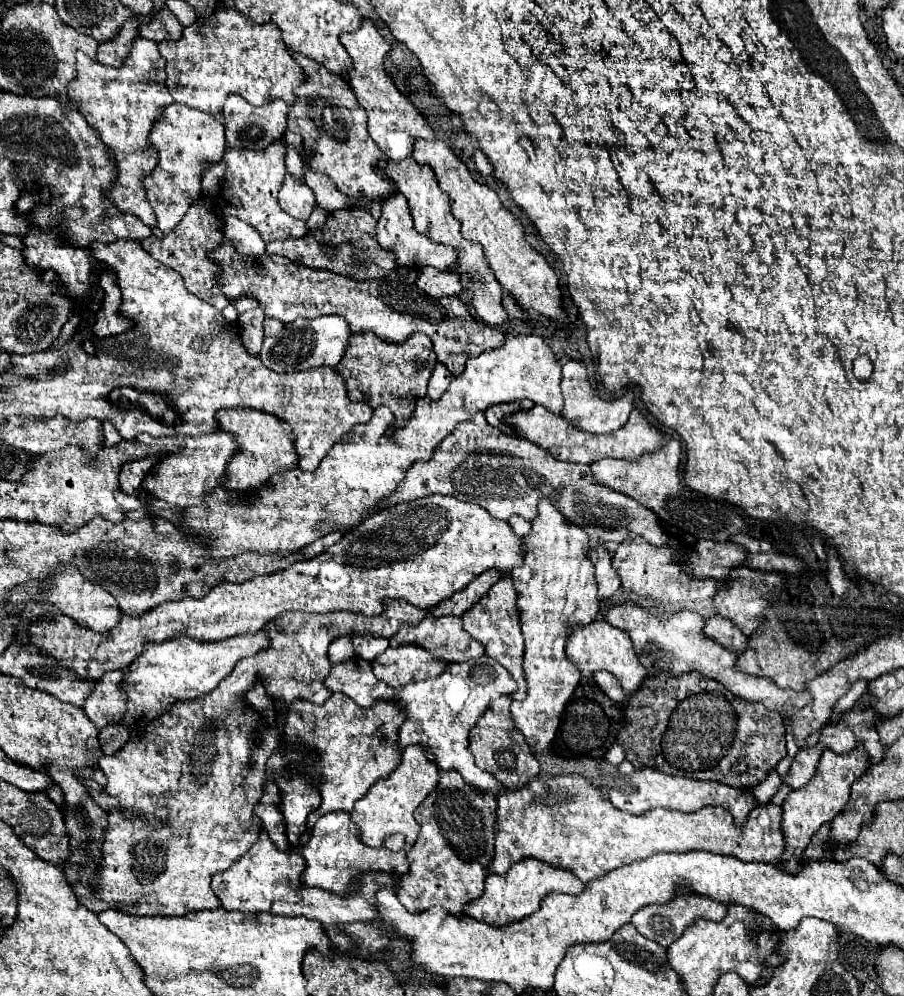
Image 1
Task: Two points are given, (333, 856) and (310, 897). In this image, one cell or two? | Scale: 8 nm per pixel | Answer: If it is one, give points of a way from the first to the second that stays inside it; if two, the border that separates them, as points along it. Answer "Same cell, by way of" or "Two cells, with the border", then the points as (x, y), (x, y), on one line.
Two cells, with the border (302, 856), (303, 861), (306, 861), (306, 869), (302, 872), (301, 877), (302, 886), (306, 888), (319, 888), (326, 892), (343, 896)

